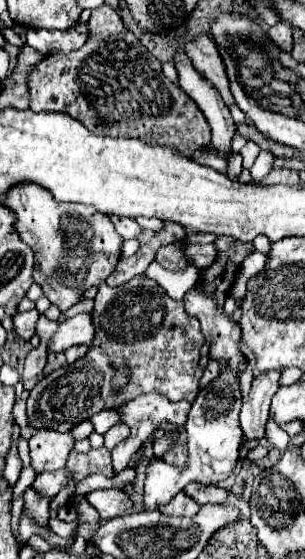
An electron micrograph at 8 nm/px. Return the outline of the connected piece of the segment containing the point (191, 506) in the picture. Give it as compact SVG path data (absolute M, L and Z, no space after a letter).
M184 493L174 495L174 499L170 499L170 503L158 507L158 511L164 511L166 515L188 515L188 517L196 515L198 509L200 509L200 505Z

